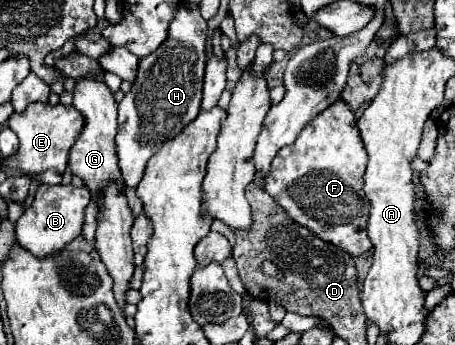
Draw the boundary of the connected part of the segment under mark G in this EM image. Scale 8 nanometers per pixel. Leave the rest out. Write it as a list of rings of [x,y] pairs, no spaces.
[[[81,78],[73,88],[73,106],[85,116],[85,128],[79,134],[75,146],[69,154],[69,168],[73,174],[81,176],[91,192],[103,192],[109,182],[123,184],[117,154],[115,154],[115,134],[117,134],[117,102],[109,86],[97,78]]]

